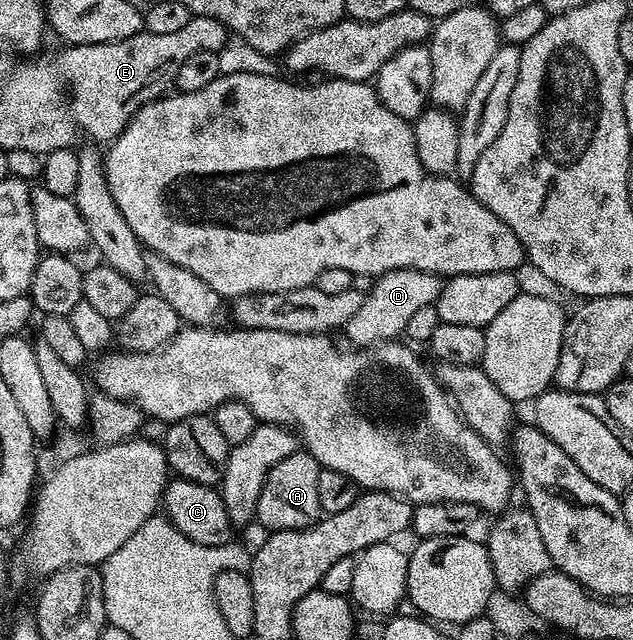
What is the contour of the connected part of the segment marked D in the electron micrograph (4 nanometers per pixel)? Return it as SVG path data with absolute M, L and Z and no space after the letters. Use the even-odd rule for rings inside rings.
M416 269L385 271L373 280L374 288L363 298L360 309L346 322L344 334L355 348L372 347L375 343L389 343L405 332L408 321L424 305L435 305L442 292L444 279L441 275L429 275Z

